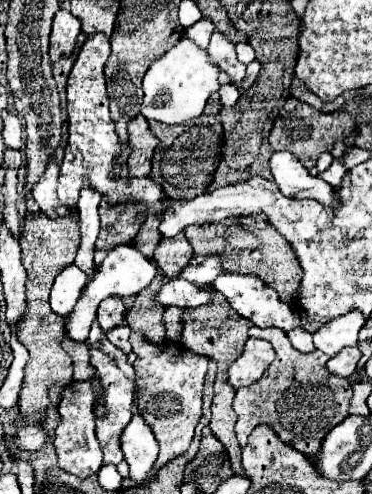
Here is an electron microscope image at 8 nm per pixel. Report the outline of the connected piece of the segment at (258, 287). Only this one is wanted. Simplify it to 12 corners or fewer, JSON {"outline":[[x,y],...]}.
{"outline":[[220,273],[210,287],[256,327],[300,325],[258,277]]}

